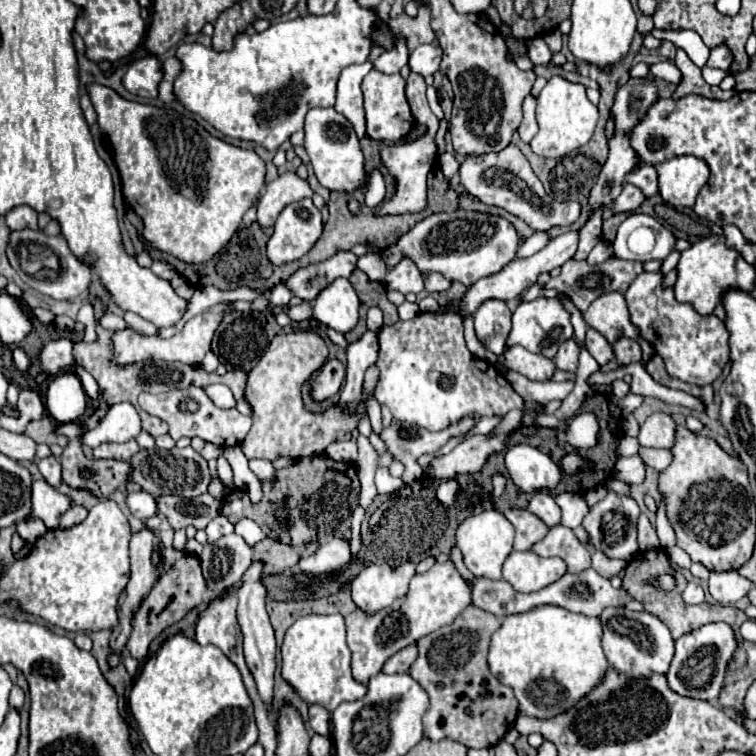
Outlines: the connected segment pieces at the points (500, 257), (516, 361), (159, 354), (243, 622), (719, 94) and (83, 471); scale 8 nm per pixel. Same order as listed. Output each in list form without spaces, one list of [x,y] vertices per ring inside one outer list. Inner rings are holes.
[[[459,208],[451,214],[427,216],[425,220],[415,224],[409,232],[401,234],[397,242],[385,248],[377,248],[371,244],[357,244],[351,248],[351,252],[357,256],[377,254],[389,268],[397,266],[403,258],[411,258],[423,276],[437,272],[447,280],[469,286],[479,278],[497,274],[507,264],[511,264],[517,254],[517,248],[519,248],[519,234],[513,228],[513,224],[509,224],[499,216]]]
[[[509,346],[503,352],[503,360],[501,362],[497,360],[495,366],[515,370],[515,372],[527,376],[529,380],[539,380],[539,382],[547,382],[549,376],[555,372],[555,364],[551,358],[533,354],[533,352],[525,350],[523,346]]]
[[[217,304],[203,312],[201,316],[189,320],[179,334],[173,338],[159,338],[159,336],[149,336],[143,332],[137,332],[135,328],[123,328],[113,332],[111,344],[113,344],[113,360],[117,366],[129,366],[135,362],[145,362],[145,360],[163,360],[163,362],[183,362],[183,364],[193,364],[199,366],[205,352],[211,348],[213,334],[223,318],[223,308],[225,304]]]
[[[253,560],[253,564],[247,568],[247,572],[241,578],[239,590],[237,590],[237,620],[243,632],[243,652],[245,652],[245,662],[257,682],[259,696],[269,708],[271,696],[273,696],[273,672],[275,672],[275,638],[273,638],[273,626],[269,622],[269,616],[265,612],[265,598],[267,598],[267,588],[263,584],[263,560]]]
[[[677,50],[675,66],[681,70],[681,82],[677,84],[677,90],[673,92],[673,100],[679,100],[679,98],[689,96],[689,94],[705,96],[705,98],[711,98],[711,100],[729,100],[735,94],[735,90],[723,92],[717,86],[709,86],[701,78],[701,68],[697,68],[683,50]]]
[[[73,438],[69,440],[69,446],[61,454],[61,466],[63,466],[63,480],[69,488],[75,490],[85,490],[95,498],[107,498],[111,496],[117,488],[129,486],[129,476],[131,476],[131,464],[129,462],[117,462],[117,460],[89,460],[85,458],[79,440]]]

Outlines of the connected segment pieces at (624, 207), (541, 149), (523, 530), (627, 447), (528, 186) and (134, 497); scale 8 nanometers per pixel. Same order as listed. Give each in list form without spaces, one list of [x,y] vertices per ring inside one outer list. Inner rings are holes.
[[[627,184],[623,188],[623,192],[619,194],[619,198],[615,200],[615,206],[613,206],[613,212],[633,212],[641,206],[641,202],[645,200],[645,194],[641,192],[641,188],[633,186],[633,184]]]
[[[553,76],[537,98],[537,122],[539,132],[531,140],[531,150],[543,158],[563,158],[569,152],[581,148],[593,136],[597,124],[597,106],[593,106],[585,94],[585,86],[567,82],[561,76]]]
[[[507,510],[503,514],[515,526],[515,550],[531,550],[531,546],[549,532],[543,520],[539,520],[529,510]]]
[[[623,436],[621,442],[619,442],[619,450],[617,452],[619,452],[619,456],[633,456],[633,454],[639,452],[639,448],[641,448],[641,444],[639,444],[637,438]]]
[[[507,146],[501,152],[489,152],[479,156],[467,156],[467,160],[459,168],[461,184],[467,192],[477,196],[483,204],[499,206],[523,222],[527,222],[533,230],[551,230],[553,226],[569,226],[579,218],[581,206],[577,202],[555,202],[545,194],[543,184],[533,174],[527,158],[521,154],[517,146]]]
[[[133,490],[127,494],[125,498],[127,508],[131,510],[133,516],[137,516],[139,520],[147,520],[149,516],[157,514],[157,506],[155,506],[155,498],[143,490]]]

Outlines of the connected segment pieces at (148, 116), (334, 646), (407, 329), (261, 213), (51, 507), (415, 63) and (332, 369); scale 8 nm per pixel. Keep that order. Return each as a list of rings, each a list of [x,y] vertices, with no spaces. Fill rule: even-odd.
[[[87,84],[87,94],[97,112],[99,128],[109,136],[115,164],[121,174],[123,196],[129,206],[143,218],[145,232],[143,238],[155,248],[173,254],[179,260],[201,264],[211,260],[237,232],[245,212],[253,206],[265,178],[265,164],[253,150],[241,150],[215,136],[211,136],[203,126],[187,120],[187,116],[149,104],[139,104],[121,98],[113,88],[103,84]]]
[[[309,614],[295,620],[285,632],[281,646],[283,666],[281,676],[293,686],[301,700],[307,704],[319,704],[333,712],[341,702],[353,702],[363,698],[367,688],[351,676],[351,652],[345,642],[345,624],[341,614],[319,616]]]
[[[417,314],[413,320],[399,320],[379,332],[381,378],[375,398],[387,406],[399,422],[411,422],[427,430],[443,430],[467,414],[507,414],[523,406],[523,398],[501,376],[501,372],[475,356],[465,346],[463,322],[455,314]]]
[[[283,172],[265,186],[265,192],[257,206],[257,222],[261,226],[273,226],[287,204],[311,196],[313,190],[307,180],[299,178],[297,172]]]
[[[35,480],[31,486],[31,516],[41,518],[47,528],[57,528],[61,516],[71,508],[71,500],[59,490],[47,486],[45,480]]]
[[[423,44],[409,54],[411,72],[421,74],[421,76],[435,74],[439,70],[439,62],[441,62],[441,50],[439,50],[437,44],[435,46],[433,44]]]
[[[327,360],[313,384],[313,398],[325,400],[335,396],[343,380],[345,380],[345,364],[341,364],[339,360]]]

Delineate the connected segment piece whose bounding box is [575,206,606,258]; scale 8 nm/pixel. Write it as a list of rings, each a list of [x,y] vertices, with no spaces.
[[[600,206],[599,210],[593,214],[593,218],[581,228],[581,244],[579,244],[579,250],[575,254],[575,258],[587,258],[587,254],[591,252],[591,248],[602,240],[602,214],[606,210],[604,206]]]

